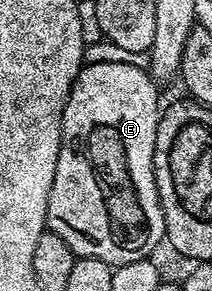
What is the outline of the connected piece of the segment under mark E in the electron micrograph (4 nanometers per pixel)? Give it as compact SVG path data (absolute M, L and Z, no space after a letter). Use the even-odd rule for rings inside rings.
M90 63L80 68L78 77L68 94L68 100L64 106L62 117L62 129L60 130L60 148L58 149L58 165L54 169L54 185L50 185L48 194L48 218L47 230L58 233L66 245L81 259L97 259L112 264L113 268L126 265L130 261L149 258L159 243L165 238L164 234L164 211L160 207L160 198L156 188L154 177L154 145L158 137L158 125L162 114L162 102L156 92L157 82L147 70L136 67L131 63Z

